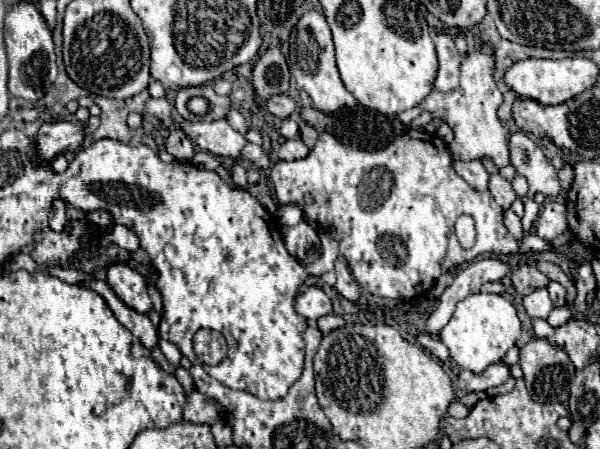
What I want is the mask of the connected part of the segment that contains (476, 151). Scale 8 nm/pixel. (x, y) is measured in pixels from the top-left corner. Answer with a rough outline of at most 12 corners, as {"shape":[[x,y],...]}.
{"shape":[[488,46],[462,60],[460,86],[422,108],[454,130],[458,160],[508,166],[502,92]]}

